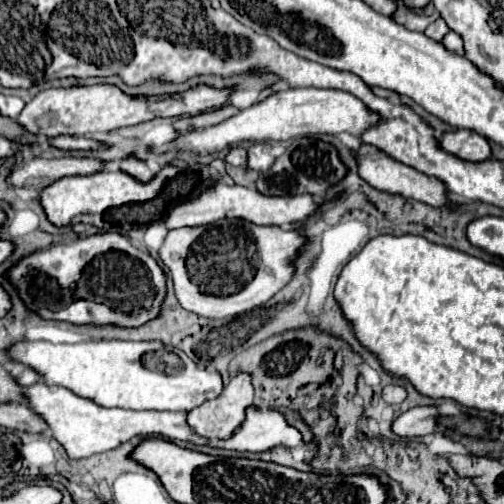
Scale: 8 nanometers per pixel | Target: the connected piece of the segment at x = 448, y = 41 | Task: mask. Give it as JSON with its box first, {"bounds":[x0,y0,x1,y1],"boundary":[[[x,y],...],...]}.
{"bounds":[440,31,464,55],"boundary":[[[448,31],[444,37],[442,37],[442,41],[440,41],[448,51],[452,51],[452,53],[456,53],[456,55],[464,55],[464,43],[462,43],[462,37],[458,35],[458,33],[454,33],[454,31]]]}

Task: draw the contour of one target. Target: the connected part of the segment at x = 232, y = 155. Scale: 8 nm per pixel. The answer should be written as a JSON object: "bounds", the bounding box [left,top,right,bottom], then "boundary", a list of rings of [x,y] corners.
{"bounds":[226,147,248,165],"boundary":[[[232,147],[228,157],[226,157],[226,163],[230,163],[230,165],[246,165],[246,159],[248,159],[246,147]]]}

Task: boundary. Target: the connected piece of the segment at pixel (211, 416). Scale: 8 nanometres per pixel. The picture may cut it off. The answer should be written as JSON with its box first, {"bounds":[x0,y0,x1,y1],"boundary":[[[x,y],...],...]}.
{"bounds":[186,373,254,439],"boundary":[[[238,373],[216,399],[190,409],[186,423],[192,433],[204,439],[228,439],[242,425],[244,413],[252,405],[252,397],[254,387],[250,385],[250,375]]]}

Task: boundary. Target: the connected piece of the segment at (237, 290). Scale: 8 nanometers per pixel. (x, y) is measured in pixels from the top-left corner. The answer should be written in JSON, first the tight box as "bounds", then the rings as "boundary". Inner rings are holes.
{"bounds":[160,219,306,319],"boundary":[[[220,219],[218,227],[214,223],[210,227],[184,227],[178,231],[170,231],[160,249],[160,259],[172,273],[176,297],[184,309],[210,319],[226,319],[248,313],[276,295],[292,279],[294,267],[290,261],[298,255],[298,249],[304,245],[304,241],[306,239],[298,231],[260,227],[254,223],[244,223],[242,219]]]}

